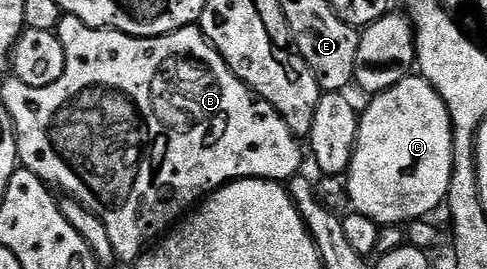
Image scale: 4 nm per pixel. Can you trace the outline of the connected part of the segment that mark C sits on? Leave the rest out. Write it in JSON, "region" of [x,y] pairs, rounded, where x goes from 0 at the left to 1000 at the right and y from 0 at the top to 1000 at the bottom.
{"region":[[[848,271],[838,290],[819,301],[803,331],[776,338],[764,357],[766,368],[752,390],[749,413],[739,416],[737,454],[733,465],[733,535],[725,558],[725,591],[717,606],[713,669],[717,665],[717,740],[725,751],[723,781],[735,799],[762,807],[776,836],[838,836],[850,818],[871,818],[897,766],[916,751],[926,643],[930,639],[930,468],[922,435],[922,409],[901,361],[901,346],[877,297],[864,290],[862,275]]]}

